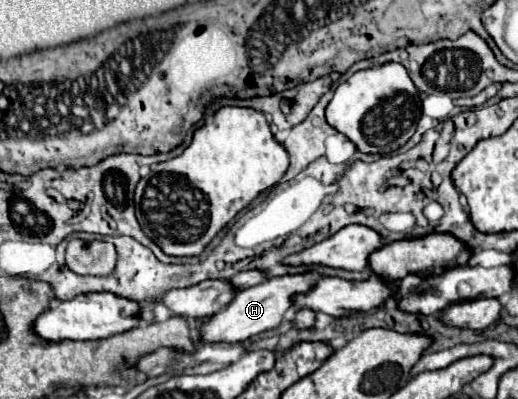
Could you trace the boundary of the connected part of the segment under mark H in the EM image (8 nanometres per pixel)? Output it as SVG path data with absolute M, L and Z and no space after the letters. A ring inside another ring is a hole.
M305 271L305 273L297 273L297 275L271 277L251 289L243 289L225 311L213 315L213 319L201 327L199 345L207 345L213 341L239 343L239 341L245 341L253 335L259 335L263 331L279 327L285 311L295 305L295 295L309 293L315 287L315 283L317 283L317 275L313 271Z

